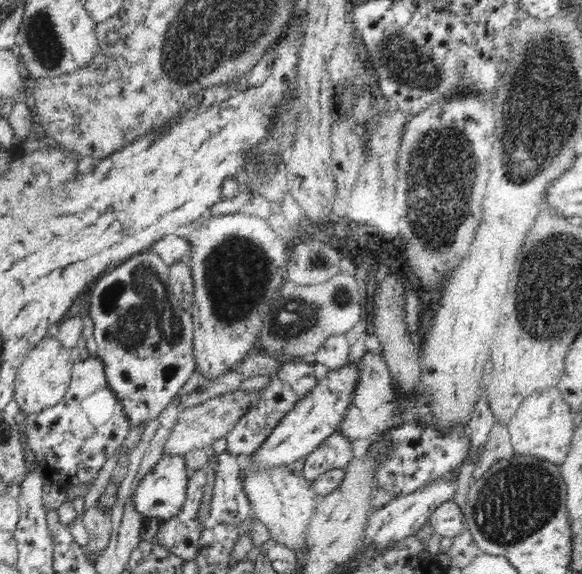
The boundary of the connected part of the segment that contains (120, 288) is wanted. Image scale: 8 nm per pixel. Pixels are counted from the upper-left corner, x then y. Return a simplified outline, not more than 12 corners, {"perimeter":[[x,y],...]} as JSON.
{"perimeter":[[146,250],[90,287],[99,374],[136,435],[196,369]]}

